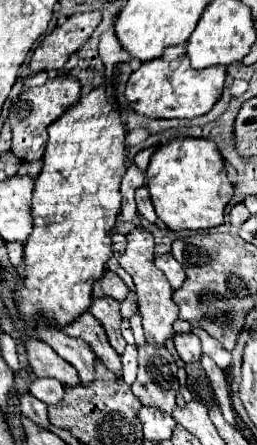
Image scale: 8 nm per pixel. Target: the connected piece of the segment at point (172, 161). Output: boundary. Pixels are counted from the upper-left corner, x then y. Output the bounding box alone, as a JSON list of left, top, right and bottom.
[146,137,232,231]

